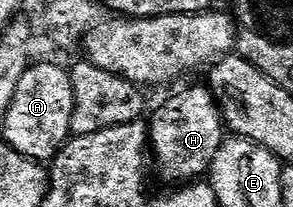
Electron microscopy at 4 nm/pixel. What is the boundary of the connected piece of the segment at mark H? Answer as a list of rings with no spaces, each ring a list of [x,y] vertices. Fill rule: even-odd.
[[[207,87],[188,88],[177,96],[172,96],[150,119],[150,152],[154,157],[154,168],[160,171],[164,180],[184,180],[180,182],[196,182],[200,176],[211,169],[218,150],[224,145],[226,139],[226,125],[223,116],[220,115],[220,106],[216,97]]]

